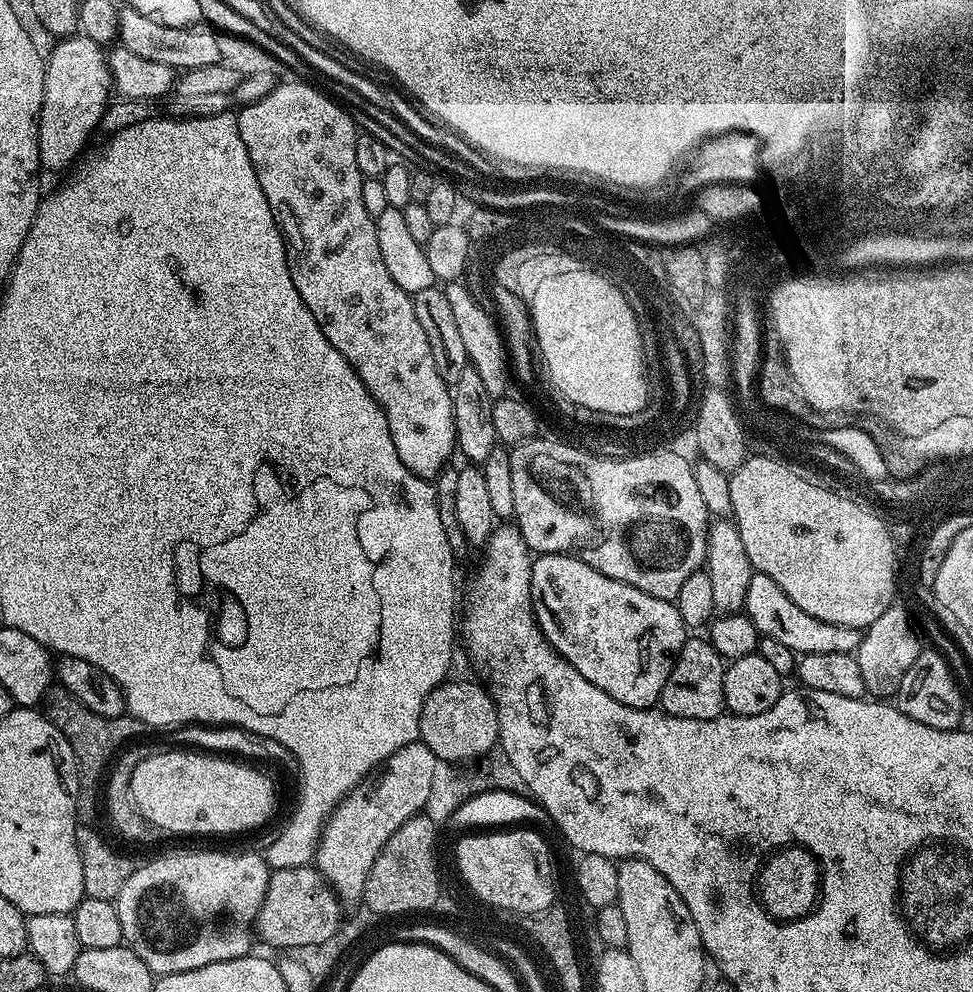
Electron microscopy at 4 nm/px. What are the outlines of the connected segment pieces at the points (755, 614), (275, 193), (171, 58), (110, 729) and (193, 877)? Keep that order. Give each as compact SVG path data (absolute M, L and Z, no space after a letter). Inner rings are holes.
M753 571L750 586L746 586L746 602L743 611L754 622L761 636L774 638L774 642L782 642L782 646L790 646L790 650L797 654L842 654L855 653L860 644L861 629L850 626L834 626L830 622L822 622L806 610L794 606L790 598L765 572Z
M292 80L289 84L277 83L264 98L259 98L253 104L243 105L235 113L238 122L238 134L242 134L242 146L246 146L246 154L250 154L250 162L254 166L254 174L258 174L258 186L262 186L262 194L266 194L266 202L270 202L270 210L274 214L280 233L284 235L284 248L288 252L288 269L290 278L294 278L294 290L306 302L310 314L314 314L314 322L326 334L330 346L350 362L350 366L358 374L366 390L375 398L378 406L384 411L386 422L390 426L390 438L394 438L394 450L398 450L398 458L416 476L429 482L435 481L444 468L449 467L448 460L457 451L456 427L454 426L454 410L452 409L452 393L450 385L438 374L438 366L434 366L434 354L430 354L430 342L426 333L418 323L418 314L414 314L412 297L409 292L397 286L394 278L386 271L386 262L382 262L382 254L378 251L378 234L373 216L362 203L362 186L365 176L358 170L358 162L354 155L354 146L358 135L358 124L353 113L347 107L341 106L327 91L319 92L312 84L299 84Z
M125 6L119 9L118 17L120 19L119 47L130 50L130 54L138 54L138 58L146 58L150 62L162 62L162 66L170 66L173 70L187 70L221 63L222 44L211 27L179 28L160 25L150 17L143 17L138 11Z
M59 686L48 689L47 704L46 715L68 740L72 748L72 758L76 761L78 776L84 779L84 792L88 792L88 795L84 795L84 800L76 800L76 804L84 804L84 816L98 816L98 806L96 806L98 786L100 784L101 787L105 779L106 769L125 745L137 739L135 736L142 731L142 725L140 721L127 714L118 718L106 718L102 714L94 714L94 710L82 706L82 702L75 700L65 688Z
M172 852L141 868L139 865L126 878L126 886L122 886L114 901L122 922L124 944L146 962L153 974L160 976L198 970L214 962L249 955L253 951L254 925L266 898L269 875L267 859L252 852ZM224 908L228 908L226 938L206 938L206 946L166 946L168 940L172 944L172 940L176 942L176 938L192 934L194 924L202 926L202 918L196 916L214 914L216 910L222 912ZM174 948L178 954L166 954L166 950Z

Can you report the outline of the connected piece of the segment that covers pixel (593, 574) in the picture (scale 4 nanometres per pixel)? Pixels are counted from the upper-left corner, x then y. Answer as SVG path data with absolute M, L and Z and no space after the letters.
M545 552L537 555L532 562L530 586L532 587L532 609L542 634L547 638L549 644L552 645L552 649L562 658L566 658L566 662L570 662L570 666L574 666L574 670L578 670L578 674L582 674L582 678L586 678L586 682L594 682L594 686L598 686L598 690L606 690L606 694L610 694L610 698L614 698L626 706L650 708L659 701L662 694L662 686L666 686L666 678L670 678L670 670L682 650L684 641L689 639L690 636L689 629L685 628L682 622L682 614L678 614L673 601L654 598L650 594L630 586L625 580L610 578L606 574L594 570L594 566L582 562L577 556L567 552Z

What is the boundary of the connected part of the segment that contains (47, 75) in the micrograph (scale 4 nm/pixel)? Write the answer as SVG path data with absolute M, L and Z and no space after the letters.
M83 34L65 36L55 41L44 65L44 97L38 122L40 167L60 172L68 167L100 126L102 114L113 95L112 75L108 73L105 49Z

